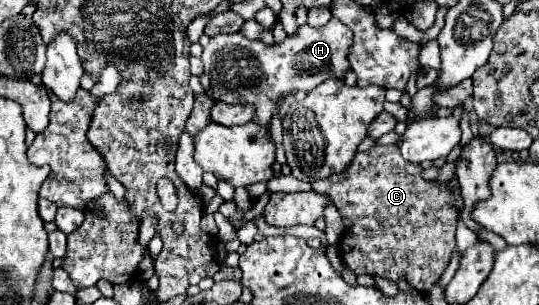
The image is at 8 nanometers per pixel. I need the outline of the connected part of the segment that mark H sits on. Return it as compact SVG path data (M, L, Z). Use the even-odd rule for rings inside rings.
M333 19L323 27L303 25L297 35L287 37L281 45L267 47L261 41L251 41L239 33L215 35L203 49L201 61L205 75L211 79L211 91L215 99L229 105L253 105L257 125L269 127L273 113L277 111L277 99L283 93L311 91L325 79L345 79L349 71L349 49L353 33L341 21Z

